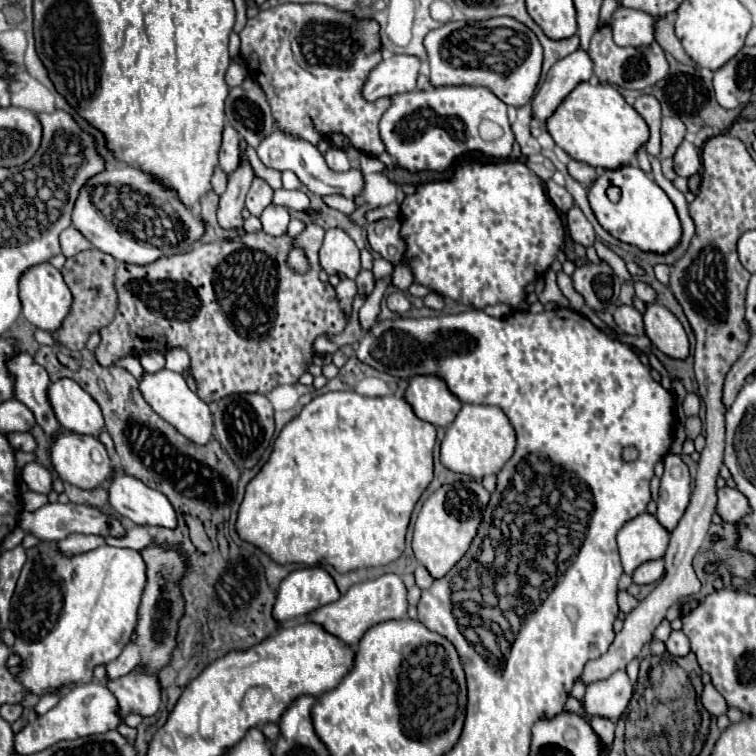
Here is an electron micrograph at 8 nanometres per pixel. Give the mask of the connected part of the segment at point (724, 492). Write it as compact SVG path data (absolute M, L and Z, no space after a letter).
M723 487L717 491L717 513L723 517L723 521L729 523L737 523L739 519L743 519L743 515L751 513L751 507L747 503L747 497L731 487Z

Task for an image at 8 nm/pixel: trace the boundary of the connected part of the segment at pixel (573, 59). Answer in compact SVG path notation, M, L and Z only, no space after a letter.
M579 47L579 51L559 59L555 67L547 73L545 83L539 87L539 91L533 97L533 115L545 121L553 111L559 107L559 103L575 89L577 83L589 81L593 75L593 61L587 51Z

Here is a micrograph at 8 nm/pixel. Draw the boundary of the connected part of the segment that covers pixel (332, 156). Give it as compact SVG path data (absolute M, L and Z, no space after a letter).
M331 147L331 149L327 151L327 155L325 155L325 161L327 161L327 165L331 167L331 171L347 171L347 169L351 167L347 155L345 155L343 149L339 149L339 147Z

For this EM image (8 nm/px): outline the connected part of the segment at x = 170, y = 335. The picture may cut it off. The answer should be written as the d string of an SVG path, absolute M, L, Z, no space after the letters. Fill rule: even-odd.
M307 225L303 233L299 233L297 237L287 237L287 235L281 235L281 237L271 237L263 231L257 231L257 233L249 233L249 241L245 241L245 261L243 261L243 241L241 239L227 239L227 241L215 241L215 243L203 243L203 245L195 245L191 251L185 251L183 255L171 255L167 259L157 259L155 263L149 263L149 265L129 265L129 263L119 263L119 269L117 269L117 281L115 281L115 287L119 291L119 309L115 313L115 319L105 327L101 329L101 343L99 347L95 349L95 357L101 365L113 365L121 355L131 355L131 353L143 353L143 351L159 351L159 353L167 353L169 349L173 347L181 347L189 353L191 357L191 369L189 373L193 375L193 379L197 381L197 395L205 401L205 403L215 403L227 395L233 395L233 393L269 393L273 387L279 385L279 381L283 385L295 385L299 381L299 377L305 373L305 361L313 357L313 341L315 337L319 335L335 335L335 333L341 333L347 325L347 317L339 305L339 299L337 299L337 293L335 289L331 287L331 283L325 283L319 279L319 273L321 273L321 265L319 265L319 249L321 249L321 243L323 243L323 227L319 225ZM293 245L299 245L303 249L307 249L307 257L309 257L309 263L311 263L311 269L307 273L295 273L287 267L285 259L287 259L287 253Z

